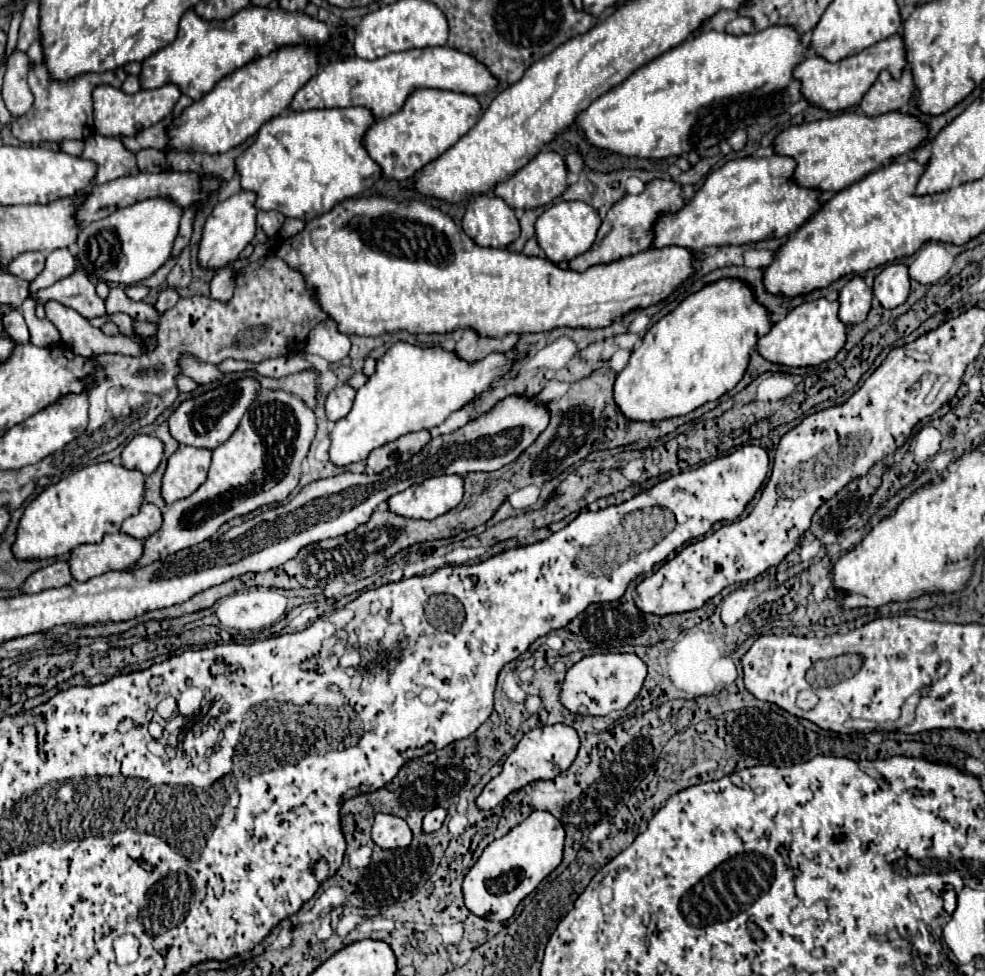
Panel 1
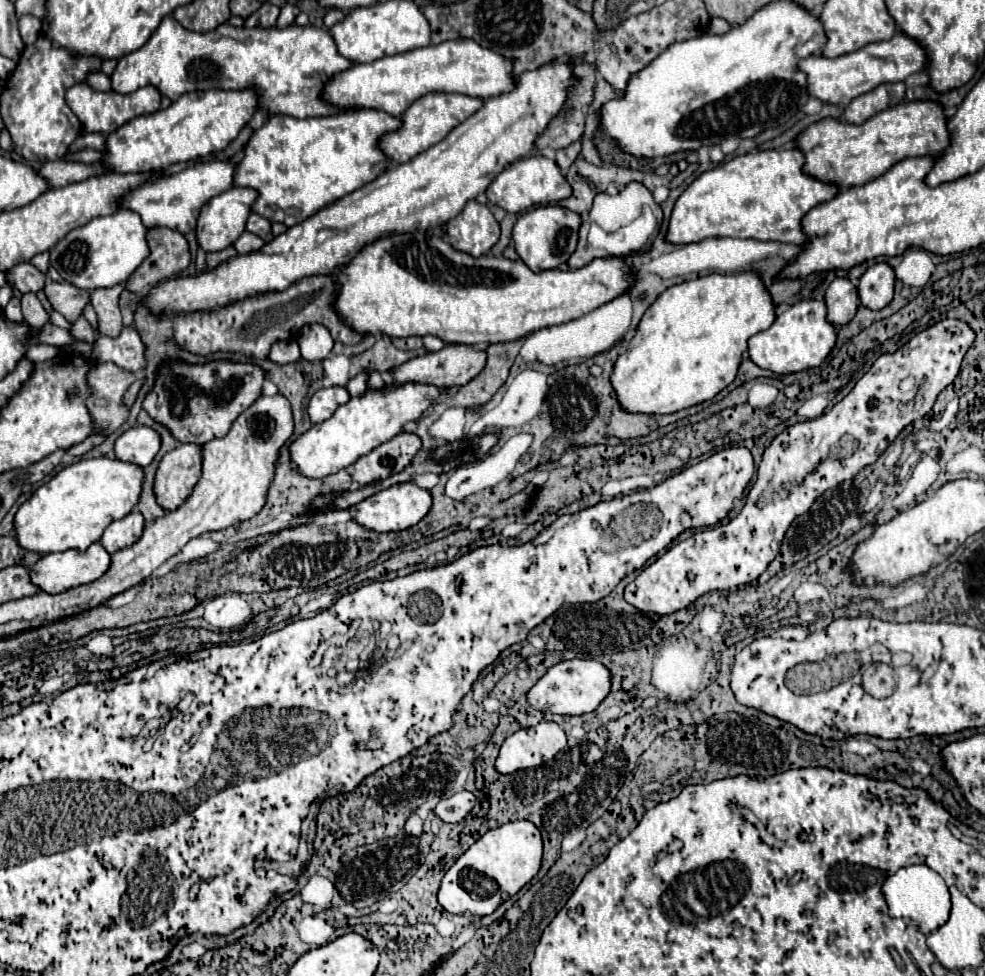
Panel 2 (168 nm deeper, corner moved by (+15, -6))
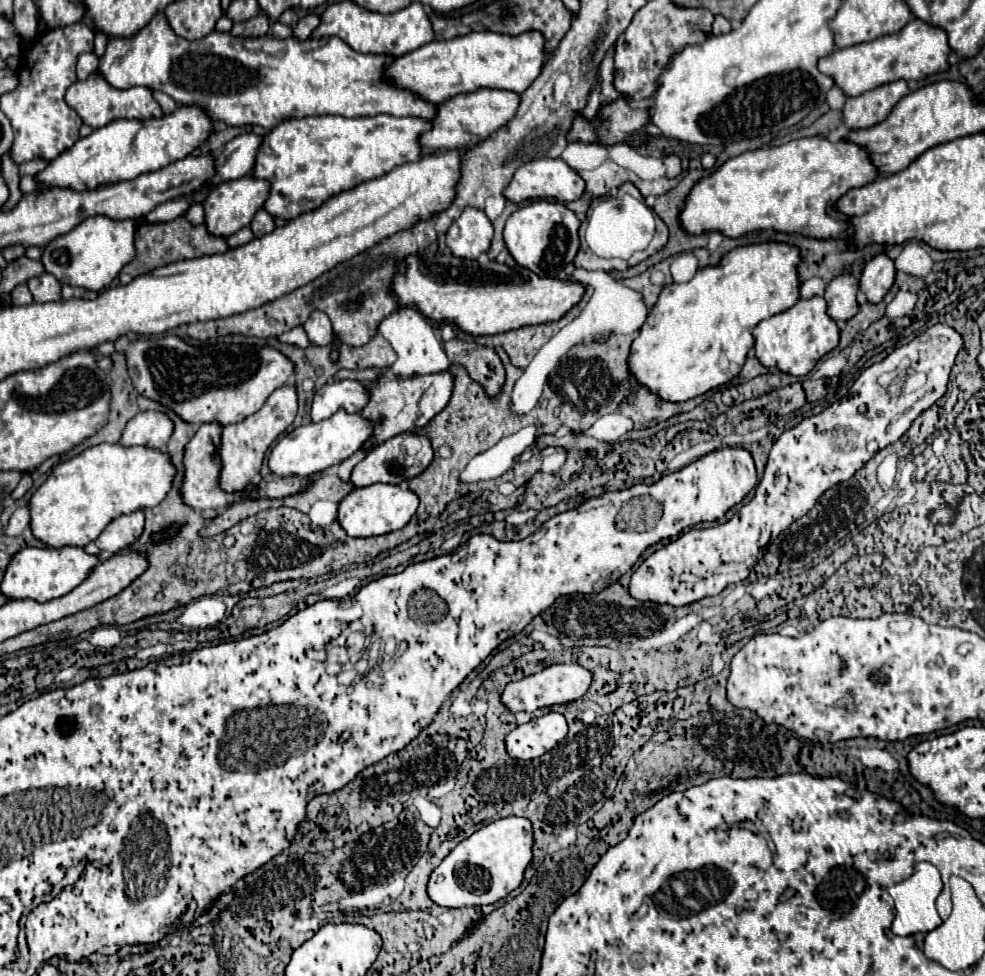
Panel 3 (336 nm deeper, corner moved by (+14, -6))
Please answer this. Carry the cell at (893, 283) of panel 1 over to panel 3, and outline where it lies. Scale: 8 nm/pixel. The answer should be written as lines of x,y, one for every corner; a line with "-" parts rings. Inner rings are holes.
886,254
874,256
862,270
860,278
860,290
866,294
866,300
872,304
882,302
894,284
894,276
896,276
894,262

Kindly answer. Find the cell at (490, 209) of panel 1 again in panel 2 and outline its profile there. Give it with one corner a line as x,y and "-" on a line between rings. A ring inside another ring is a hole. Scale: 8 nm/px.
469,200
465,208
447,222
447,240
455,250
479,258
499,240
499,222
485,204

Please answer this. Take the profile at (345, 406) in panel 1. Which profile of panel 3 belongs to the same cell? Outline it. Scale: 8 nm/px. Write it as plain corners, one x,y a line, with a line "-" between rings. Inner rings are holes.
336,380
316,390
312,422
326,420
340,408
346,412
362,412
362,406
366,406
366,386
356,380

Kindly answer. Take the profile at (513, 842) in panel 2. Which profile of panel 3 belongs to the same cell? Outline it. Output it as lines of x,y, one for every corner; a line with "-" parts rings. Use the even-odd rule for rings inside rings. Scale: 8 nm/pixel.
510,816
482,826
470,838
462,840
432,872
428,896
444,908
484,906
502,900
522,884
524,872
532,862
532,846
534,832
526,818

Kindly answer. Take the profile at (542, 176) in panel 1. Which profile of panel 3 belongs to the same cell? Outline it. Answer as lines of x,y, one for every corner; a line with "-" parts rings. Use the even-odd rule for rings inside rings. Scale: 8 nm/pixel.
540,158
538,162
528,162
526,166
520,166
510,184
504,188
504,196
506,200
510,200
512,204
524,204
526,200
538,200
538,198
552,198
558,202
572,202
578,200
580,194
584,192
584,182
578,176
578,172
574,172
562,158

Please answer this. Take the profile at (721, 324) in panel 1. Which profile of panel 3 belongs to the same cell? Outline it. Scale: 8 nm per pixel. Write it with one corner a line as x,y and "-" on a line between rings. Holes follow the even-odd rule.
752,244
740,246
726,256
726,266
706,266
696,272
690,282
668,284
662,288
658,302
650,310
640,334
634,338
628,370
664,402
686,402
702,396
740,374
748,350
754,346
752,330
762,322
780,314
798,302
798,248
788,244

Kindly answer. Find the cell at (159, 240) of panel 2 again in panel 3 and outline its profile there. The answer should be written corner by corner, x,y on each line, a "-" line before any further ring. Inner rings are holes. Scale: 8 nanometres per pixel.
178,218
174,222
162,222
162,224
140,224
136,228
136,258
122,268
120,272
120,282
122,284
130,284
134,278
152,272
160,266
178,262
178,260
192,260
192,258
200,258
200,256
212,256
212,254
222,254
228,250
228,244
224,238
214,238
212,234
208,234
206,226
190,226
190,222
186,218

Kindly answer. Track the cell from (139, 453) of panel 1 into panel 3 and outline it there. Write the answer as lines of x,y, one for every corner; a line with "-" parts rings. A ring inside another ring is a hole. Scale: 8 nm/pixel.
140,412
126,424
120,444
126,448
146,446
164,452
170,434
172,422
162,412

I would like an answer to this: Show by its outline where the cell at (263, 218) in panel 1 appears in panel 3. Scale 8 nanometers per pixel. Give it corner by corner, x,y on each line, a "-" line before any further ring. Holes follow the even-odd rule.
260,208
260,210
256,212
250,228
252,228
255,237
264,236
264,234
268,234
268,232
272,232
272,230
275,229
274,218
272,218
266,210

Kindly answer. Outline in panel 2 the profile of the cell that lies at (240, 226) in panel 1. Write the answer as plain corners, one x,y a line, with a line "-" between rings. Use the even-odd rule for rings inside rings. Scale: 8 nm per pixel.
231,186
227,192
211,198
203,210
201,210
201,216
197,220
197,242
203,250
207,252
217,252
217,250
223,250
227,246
231,246
239,236
241,232
245,230
245,222
251,214
251,206
253,202
257,200
257,192
253,188
239,188
239,186

